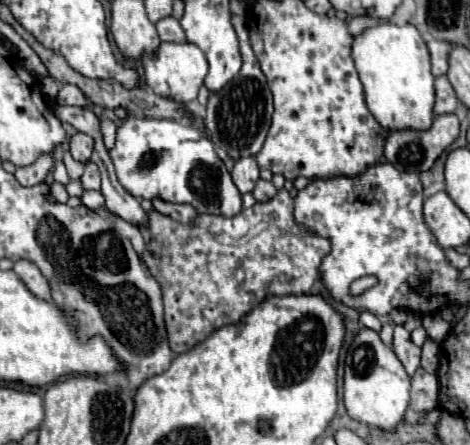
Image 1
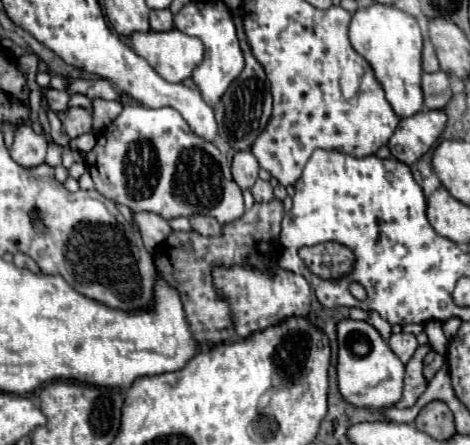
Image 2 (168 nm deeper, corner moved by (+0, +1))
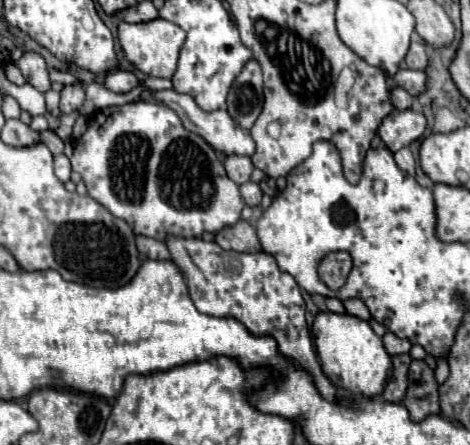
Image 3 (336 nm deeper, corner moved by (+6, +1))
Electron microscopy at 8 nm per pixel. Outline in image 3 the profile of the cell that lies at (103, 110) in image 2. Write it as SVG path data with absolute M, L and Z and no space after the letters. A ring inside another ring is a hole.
M49 68L48 73L51 82L59 82L63 83L63 85L77 85L77 83L81 83L75 75L71 75L67 71L55 71L54 68Z

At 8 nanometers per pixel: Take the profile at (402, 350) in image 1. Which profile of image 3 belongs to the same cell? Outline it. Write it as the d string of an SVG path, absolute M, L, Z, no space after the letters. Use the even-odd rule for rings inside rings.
M387 331L383 335L383 343L385 343L385 349L387 349L387 353L391 357L397 357L401 353L409 353L409 349L411 349L411 341L409 339L401 339L401 337L393 335L391 331Z

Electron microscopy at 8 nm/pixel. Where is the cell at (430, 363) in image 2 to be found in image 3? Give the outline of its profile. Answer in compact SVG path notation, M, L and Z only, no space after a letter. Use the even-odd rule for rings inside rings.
M413 359L409 367L409 389L403 399L403 405L407 407L413 423L441 413L437 389L439 385L433 377L433 369L423 359Z

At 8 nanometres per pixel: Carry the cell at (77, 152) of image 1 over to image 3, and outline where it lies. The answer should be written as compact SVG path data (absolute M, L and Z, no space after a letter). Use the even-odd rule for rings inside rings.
M71 85L71 87L63 87L61 91L61 113L69 115L77 109L81 109L85 103L85 87L83 85Z

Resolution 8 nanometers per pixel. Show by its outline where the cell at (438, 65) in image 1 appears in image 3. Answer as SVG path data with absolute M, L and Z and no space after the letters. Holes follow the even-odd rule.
M411 43L409 53L405 57L405 67L409 67L409 69L425 69L427 63L429 63L429 57L427 57L425 45L423 43Z

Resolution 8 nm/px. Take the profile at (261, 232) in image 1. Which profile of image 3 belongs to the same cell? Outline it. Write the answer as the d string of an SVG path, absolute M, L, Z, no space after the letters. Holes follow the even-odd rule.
M331 251L321 259L317 273L319 273L321 281L325 285L329 285L329 289L341 289L341 285L345 285L347 277L349 277L351 269L353 269L353 259L349 253Z

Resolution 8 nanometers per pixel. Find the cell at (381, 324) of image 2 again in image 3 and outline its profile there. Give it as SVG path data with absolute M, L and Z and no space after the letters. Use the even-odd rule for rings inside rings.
M347 299L345 309L347 309L349 315L355 315L355 317L359 317L363 321L371 319L371 313L369 313L369 309L365 309L365 303L361 299Z

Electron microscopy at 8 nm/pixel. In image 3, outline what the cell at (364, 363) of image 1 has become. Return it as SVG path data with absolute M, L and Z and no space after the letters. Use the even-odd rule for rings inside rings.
M319 313L313 321L313 335L323 373L335 387L341 387L351 395L363 397L377 397L383 393L385 381L393 369L393 361L385 351L381 337L373 333L367 321L347 313Z

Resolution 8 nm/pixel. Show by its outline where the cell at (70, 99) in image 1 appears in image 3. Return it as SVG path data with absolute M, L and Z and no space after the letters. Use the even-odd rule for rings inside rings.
M111 71L105 75L103 85L113 93L129 93L135 85L139 85L139 79L129 71Z

